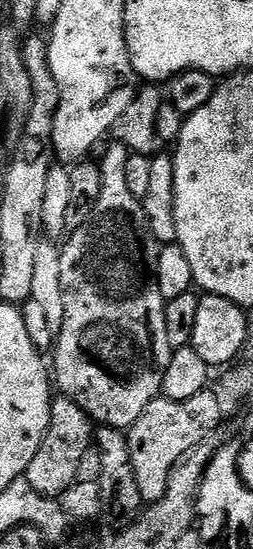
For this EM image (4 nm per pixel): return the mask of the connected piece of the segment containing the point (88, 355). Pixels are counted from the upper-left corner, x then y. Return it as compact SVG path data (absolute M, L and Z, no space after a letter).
M103 166L101 173L104 179L103 192L99 195L98 203L87 221L83 222L77 229L70 231L67 243L62 243L59 259L61 260L61 300L63 301L63 323L57 327L57 337L53 342L53 355L55 354L55 366L53 362L53 382L58 393L62 397L73 400L91 417L92 423L99 426L112 426L118 430L126 431L149 408L153 399L160 397L163 393L163 377L165 368L169 368L169 360L173 353L169 344L169 336L165 333L165 308L167 303L161 296L161 292L155 283L155 276L152 267L149 265L149 258L143 255L143 246L139 243L139 234L135 231L135 222L127 215L127 206L136 205L137 199L131 195L129 188L123 186L123 167Z

